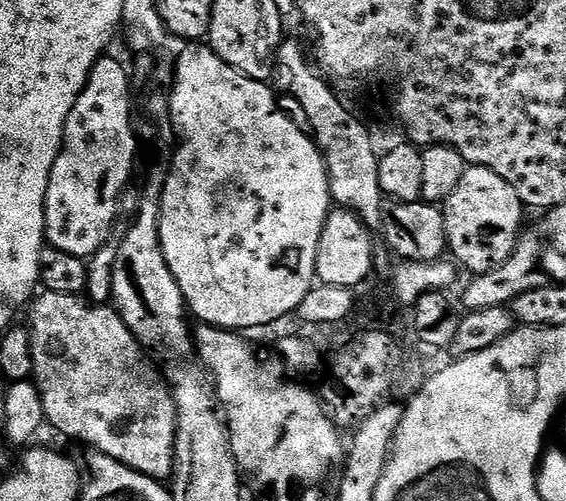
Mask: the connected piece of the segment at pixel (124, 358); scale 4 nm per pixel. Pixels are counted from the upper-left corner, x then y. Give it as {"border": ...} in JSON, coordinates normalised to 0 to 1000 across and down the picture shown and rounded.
{"border":[[[78,579],[60,591],[51,613],[53,621],[55,647],[51,647],[51,659],[55,663],[55,703],[58,705],[58,762],[74,788],[76,824],[81,842],[88,850],[92,844],[108,866],[155,884],[157,890],[168,892],[161,896],[166,896],[173,906],[200,912],[208,924],[217,924],[223,932],[233,932],[237,940],[256,944],[265,956],[300,958],[309,938],[309,796],[302,788],[302,774],[295,770],[293,756],[288,754],[286,739],[269,723],[261,703],[240,681],[235,665],[221,649],[221,641],[210,631],[201,611],[168,611],[145,587],[124,589],[122,585]]]}

